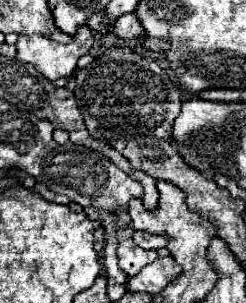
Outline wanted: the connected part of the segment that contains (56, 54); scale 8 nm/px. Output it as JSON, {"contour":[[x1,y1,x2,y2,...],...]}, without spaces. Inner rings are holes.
{"contour":[[81,27,75,33,75,41,69,45,55,43,41,35,19,35,17,59,31,63,41,75,55,81,59,77,71,77,77,69,77,59,85,55,93,45,91,29]]}

